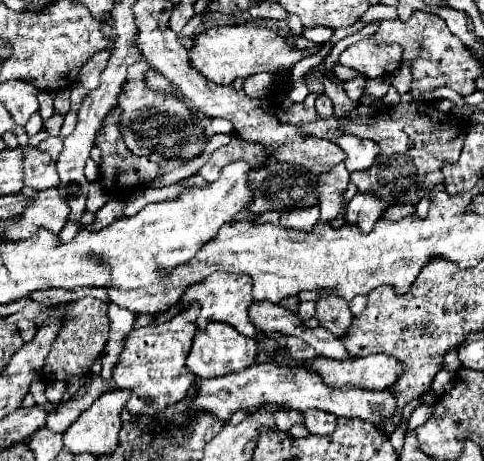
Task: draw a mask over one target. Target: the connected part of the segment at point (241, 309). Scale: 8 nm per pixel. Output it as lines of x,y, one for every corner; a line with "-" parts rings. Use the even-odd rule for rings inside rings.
215,272
207,280
191,286
187,290
187,296
191,294
189,302
199,302
201,304
201,314
197,316
197,326
205,328
209,322
225,322
231,324
239,334
253,338
257,328
249,320
249,308
253,304
251,296
251,276
247,274
227,274
227,272

